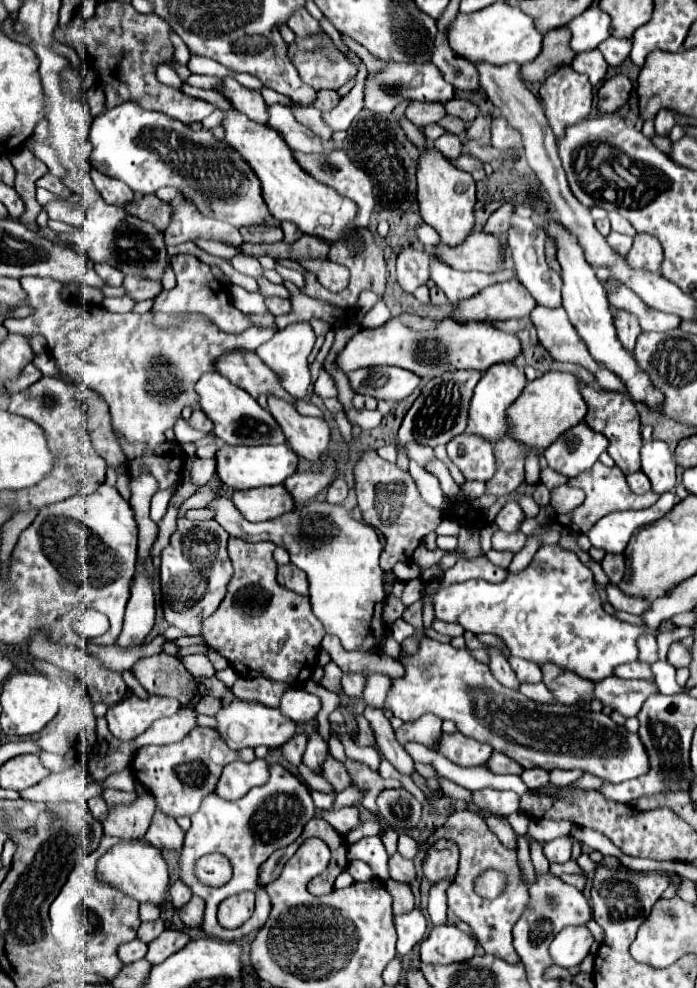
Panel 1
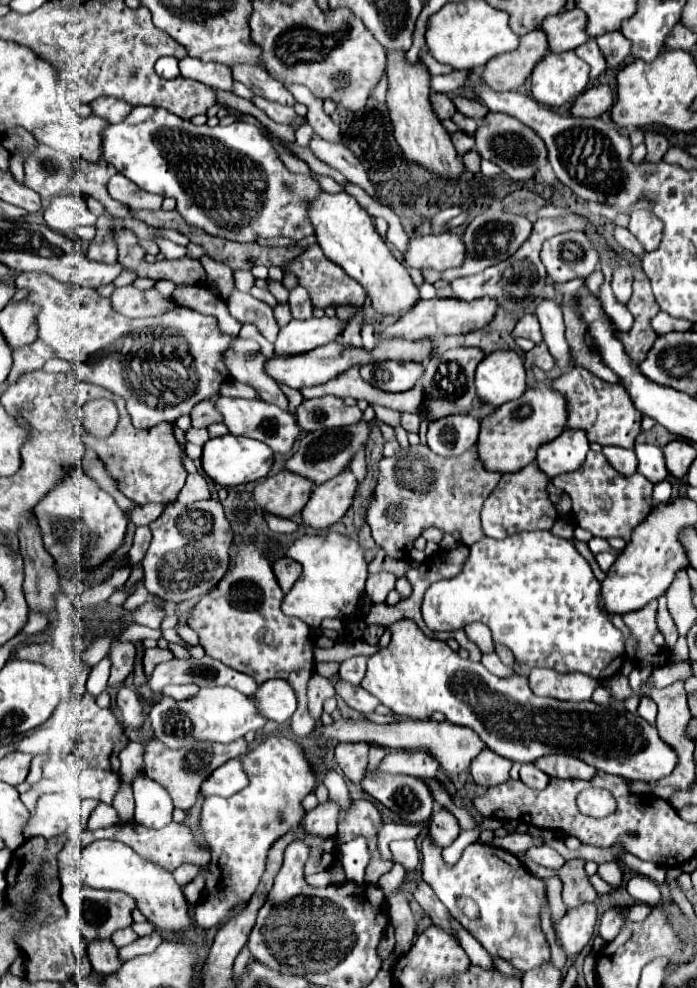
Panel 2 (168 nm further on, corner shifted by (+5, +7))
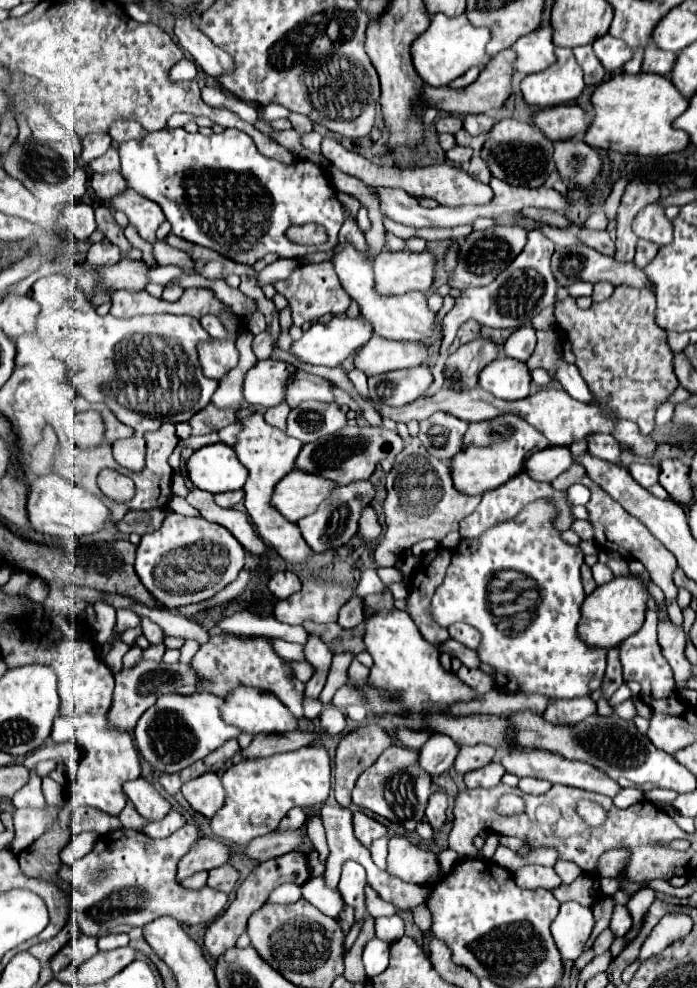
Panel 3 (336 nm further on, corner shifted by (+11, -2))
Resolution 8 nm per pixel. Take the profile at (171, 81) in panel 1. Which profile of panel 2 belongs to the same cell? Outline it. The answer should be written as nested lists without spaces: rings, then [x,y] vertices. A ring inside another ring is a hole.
[[[162,57],[156,61],[156,73],[164,79],[176,79],[180,75],[178,71],[178,59],[176,57]]]

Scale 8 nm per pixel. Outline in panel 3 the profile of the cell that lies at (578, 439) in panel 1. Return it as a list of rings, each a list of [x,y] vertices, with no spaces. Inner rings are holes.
[[[550,446],[530,456],[524,464],[524,472],[532,480],[552,482],[560,472],[568,470],[570,466],[572,466],[570,448],[568,446]]]

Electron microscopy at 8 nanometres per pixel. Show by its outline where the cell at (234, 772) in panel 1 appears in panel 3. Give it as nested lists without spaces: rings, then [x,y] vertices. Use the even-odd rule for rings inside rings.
[[[204,774],[192,782],[186,782],[182,786],[182,794],[188,804],[206,818],[212,818],[224,804],[224,788],[216,774]]]

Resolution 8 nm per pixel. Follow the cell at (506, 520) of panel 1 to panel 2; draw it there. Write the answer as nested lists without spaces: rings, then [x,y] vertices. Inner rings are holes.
[[[530,463],[514,473],[504,473],[500,485],[492,491],[492,495],[484,501],[482,507],[482,527],[486,535],[494,539],[506,539],[512,533],[550,529],[558,515],[548,499],[546,483],[548,477],[538,469],[536,463]]]

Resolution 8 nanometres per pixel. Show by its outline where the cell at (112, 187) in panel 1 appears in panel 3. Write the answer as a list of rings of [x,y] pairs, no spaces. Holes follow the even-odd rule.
[[[128,190],[126,194],[116,196],[112,200],[112,206],[116,210],[124,210],[126,212],[130,224],[134,224],[138,228],[138,234],[144,240],[148,240],[150,244],[156,242],[156,230],[166,220],[162,208],[156,202],[136,194],[134,190]]]

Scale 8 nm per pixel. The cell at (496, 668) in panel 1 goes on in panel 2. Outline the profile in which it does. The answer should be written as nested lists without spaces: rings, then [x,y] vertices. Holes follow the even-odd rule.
[[[470,623],[464,627],[466,635],[470,641],[474,641],[482,653],[492,653],[494,651],[494,643],[492,643],[492,635],[490,629],[484,623]]]

